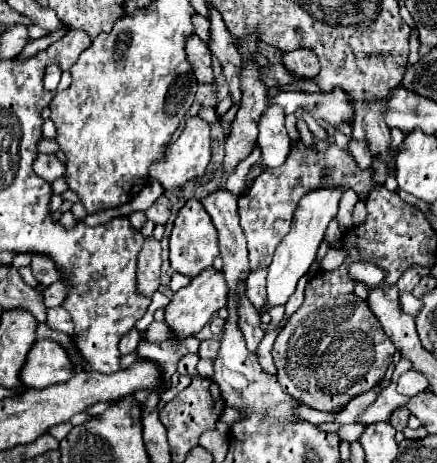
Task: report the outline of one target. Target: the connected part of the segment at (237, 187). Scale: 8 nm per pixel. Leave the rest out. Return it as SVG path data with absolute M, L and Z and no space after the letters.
M256 144L251 154L237 165L234 174L228 178L226 189L240 196L249 186L247 180L249 170L258 160L261 160L261 149Z

